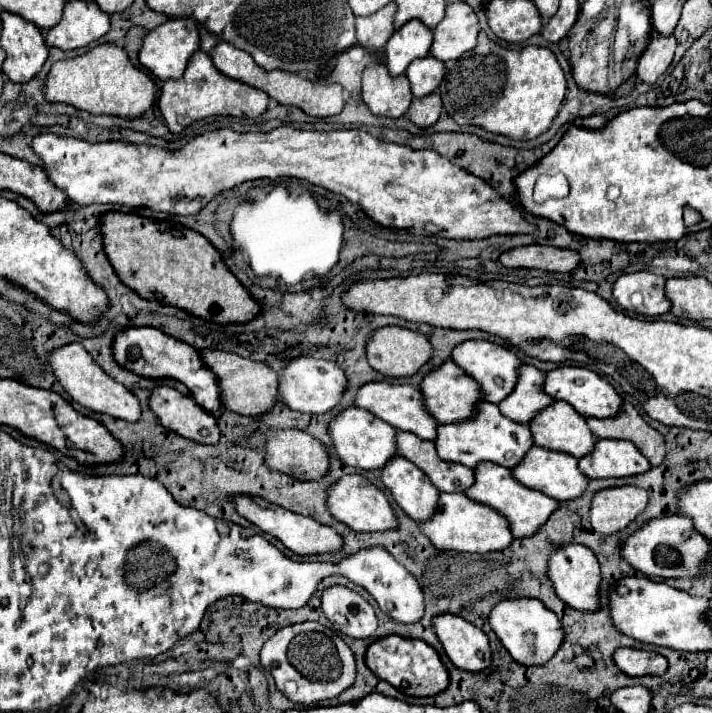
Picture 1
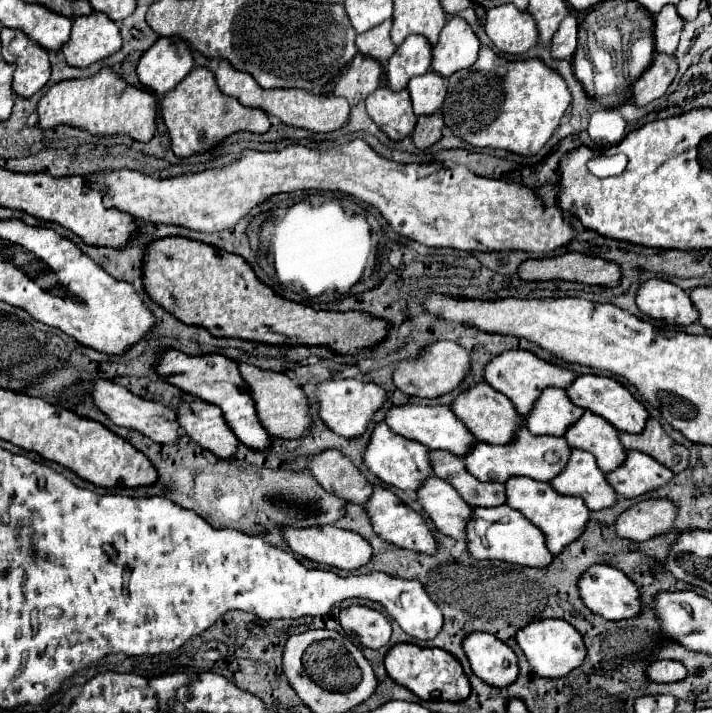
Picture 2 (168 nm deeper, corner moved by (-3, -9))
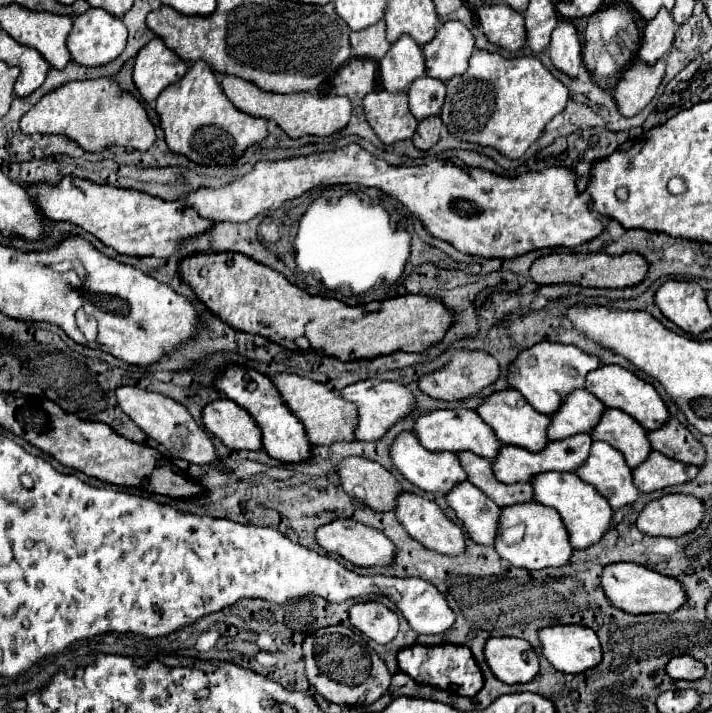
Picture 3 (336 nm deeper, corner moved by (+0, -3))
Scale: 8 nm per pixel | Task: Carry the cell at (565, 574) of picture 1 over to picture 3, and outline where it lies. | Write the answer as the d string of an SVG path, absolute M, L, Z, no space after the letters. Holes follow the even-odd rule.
M607 564L601 574L601 590L613 608L629 614L651 614L651 612L675 612L685 602L685 592L675 578L661 576L641 564Z

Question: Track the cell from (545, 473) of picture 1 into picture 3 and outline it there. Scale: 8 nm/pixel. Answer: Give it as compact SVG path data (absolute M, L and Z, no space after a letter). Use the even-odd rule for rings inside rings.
M593 442L587 464L575 472L587 484L595 486L613 510L635 502L639 496L639 490L631 480L631 468L625 464L621 452L611 448L607 442Z

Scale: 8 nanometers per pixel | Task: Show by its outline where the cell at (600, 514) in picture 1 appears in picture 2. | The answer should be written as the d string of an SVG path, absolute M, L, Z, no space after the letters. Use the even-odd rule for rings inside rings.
M646 500L638 502L622 518L618 518L618 534L636 542L650 540L654 536L674 530L678 506L670 500Z

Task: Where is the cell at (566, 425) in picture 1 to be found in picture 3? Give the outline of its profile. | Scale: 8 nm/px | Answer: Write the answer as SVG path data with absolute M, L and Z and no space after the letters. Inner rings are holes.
M607 408L603 412L599 424L589 432L589 436L591 440L603 440L613 448L619 448L629 468L641 464L651 452L647 432L637 424L637 420L615 408Z

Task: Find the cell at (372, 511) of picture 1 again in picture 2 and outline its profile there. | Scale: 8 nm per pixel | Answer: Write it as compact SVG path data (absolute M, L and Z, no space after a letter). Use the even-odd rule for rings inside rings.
M376 488L370 502L366 504L366 510L370 514L370 522L374 522L374 532L380 538L396 544L398 548L408 548L408 550L416 550L416 552L424 552L424 554L436 554L438 542L428 526L428 520L420 512L402 504L402 500L396 494L392 494L390 490Z

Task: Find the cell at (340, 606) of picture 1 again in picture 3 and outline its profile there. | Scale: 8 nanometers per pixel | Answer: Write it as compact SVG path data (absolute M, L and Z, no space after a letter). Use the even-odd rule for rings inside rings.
M375 600L353 604L349 610L349 622L377 644L391 642L399 630L397 614Z

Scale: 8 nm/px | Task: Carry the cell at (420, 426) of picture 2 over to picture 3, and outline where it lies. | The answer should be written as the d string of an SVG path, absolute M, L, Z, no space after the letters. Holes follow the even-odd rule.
M467 408L425 412L425 414L417 416L417 420L413 424L413 434L429 450L447 450L447 452L469 450L469 452L475 452L477 456L483 456L489 460L495 458L495 454L501 446L501 442L493 434L493 430L483 420L479 420L479 416L475 416L473 410L467 410Z

